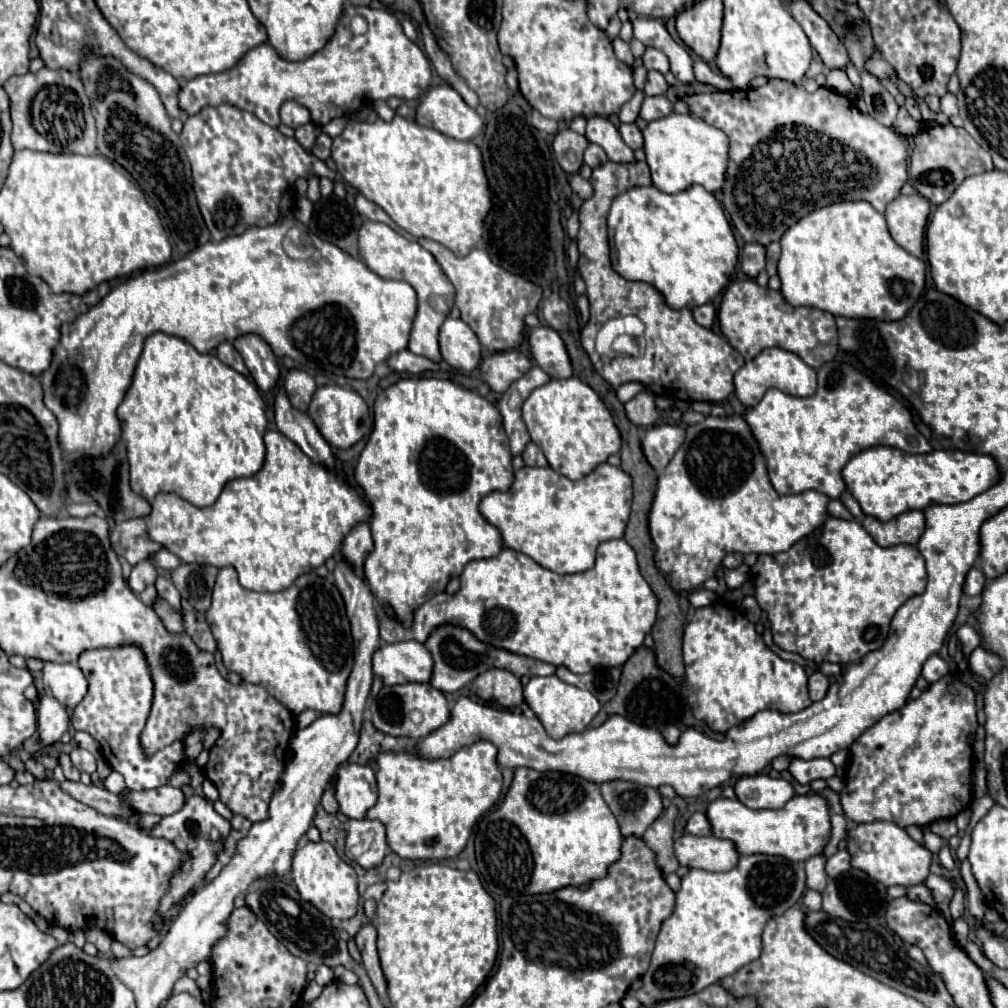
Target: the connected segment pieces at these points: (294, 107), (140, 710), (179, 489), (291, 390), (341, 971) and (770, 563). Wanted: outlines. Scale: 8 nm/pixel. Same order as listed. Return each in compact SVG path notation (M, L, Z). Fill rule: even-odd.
M285 101L279 109L279 115L281 115L281 123L289 125L293 129L297 129L299 125L305 125L305 123L311 121L309 111L303 105L299 105L297 101Z
M133 645L91 649L79 655L79 667L89 681L89 691L73 711L73 729L89 733L101 745L105 761L111 765L111 769L125 777L129 789L143 791L165 785L173 771L177 771L185 761L183 743L177 741L157 751L153 757L145 757L141 751L139 735L145 727L153 699L153 681L149 679L149 669L141 649Z
M155 333L147 337L133 383L117 407L127 447L131 489L151 501L157 493L177 493L197 507L213 505L227 481L255 475L265 461L266 405L255 383L221 363L213 353L197 353L183 339Z
M291 369L287 373L283 385L287 389L287 395L289 395L293 407L297 407L299 411L307 411L309 401L313 397L313 391L317 389L315 379L309 373L301 371L301 369Z
M337 966L333 971L335 979L345 984L352 985L359 982L357 975L343 966Z
M829 517L815 533L811 533L809 537L801 539L799 543L795 543L789 551L783 553L775 553L775 555L759 555L757 563L751 567L751 579L755 583L755 599L759 601L761 609L767 611L769 623L771 623L771 631L773 631L773 641L777 647L781 647L783 651L789 653L797 653L803 659L811 659L815 663L839 663L839 665L851 665L851 663L859 663L867 653L877 651L883 647L883 643L887 641L889 635L889 625L891 619L895 615L895 611L913 595L921 595L925 591L925 583L927 583L927 571L925 571L925 559L919 555L919 551L913 545L895 545L895 547L881 547L877 545L871 535L857 523L857 521L843 521L843 519L835 519Z

